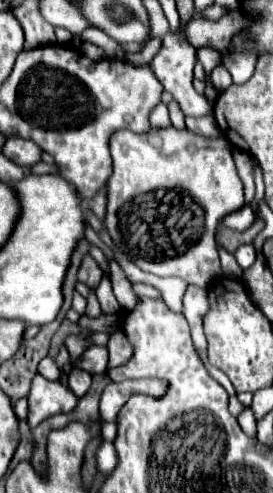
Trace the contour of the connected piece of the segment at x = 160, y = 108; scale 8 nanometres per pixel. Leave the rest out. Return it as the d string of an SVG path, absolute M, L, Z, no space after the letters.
M158 104L150 112L150 124L152 124L152 128L168 128L170 126L170 116L168 116L166 104Z

